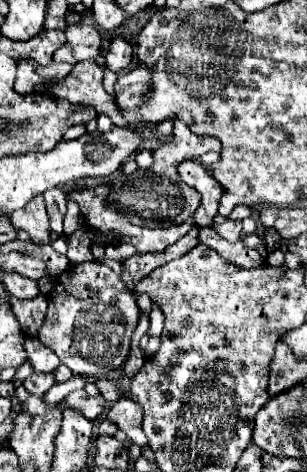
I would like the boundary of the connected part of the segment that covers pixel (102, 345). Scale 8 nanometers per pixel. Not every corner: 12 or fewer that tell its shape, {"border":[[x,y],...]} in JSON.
{"border":[[106,264],[63,272],[36,338],[80,376],[130,354],[138,306]]}

